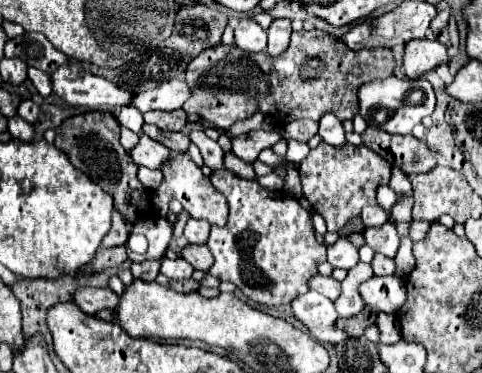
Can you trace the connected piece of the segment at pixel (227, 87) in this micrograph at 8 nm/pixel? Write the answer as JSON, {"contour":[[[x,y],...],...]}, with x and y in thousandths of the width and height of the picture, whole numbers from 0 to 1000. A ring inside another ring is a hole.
{"contour":[[[622,80],[606,91],[602,123],[581,150],[556,150],[552,139],[519,145],[490,118],[452,118],[444,129],[427,129],[415,139],[386,182],[386,225],[398,236],[398,257],[386,268],[382,295],[390,306],[415,306],[436,332],[485,332],[494,322],[519,316],[535,295],[581,311],[585,327],[602,327],[614,316],[647,316],[664,322],[672,300],[697,306],[701,322],[726,322],[743,306],[743,263],[739,247],[755,220],[780,209],[805,209],[817,193],[817,150],[805,129],[776,134],[726,134],[701,107],[664,80]]]}

